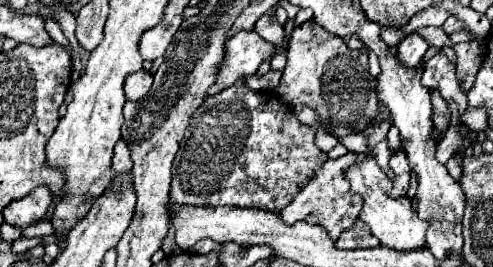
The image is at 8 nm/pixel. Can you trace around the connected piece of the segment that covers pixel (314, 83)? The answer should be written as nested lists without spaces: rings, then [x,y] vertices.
[[[306,21],[292,31],[288,65],[274,93],[290,107],[306,105],[314,109],[338,139],[364,131],[378,113],[376,79],[368,71],[368,53],[350,49],[342,37],[324,31],[316,21]]]

